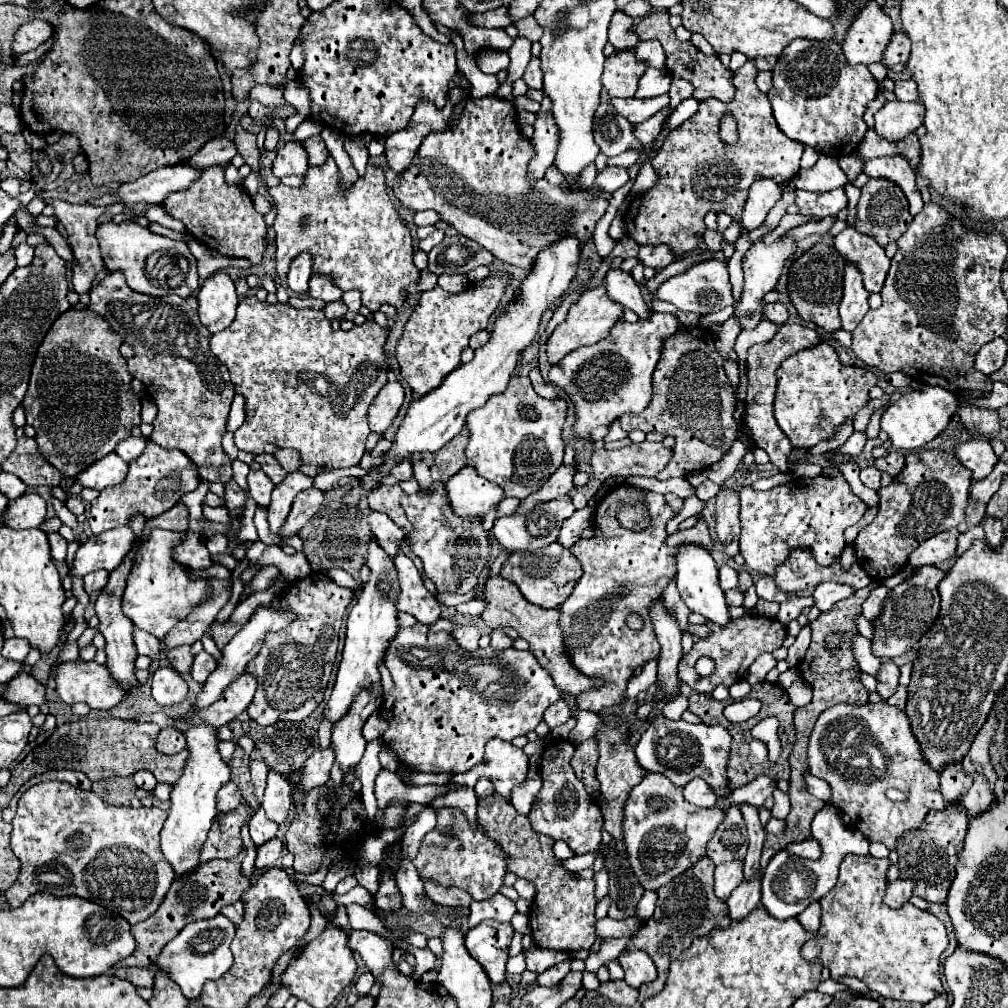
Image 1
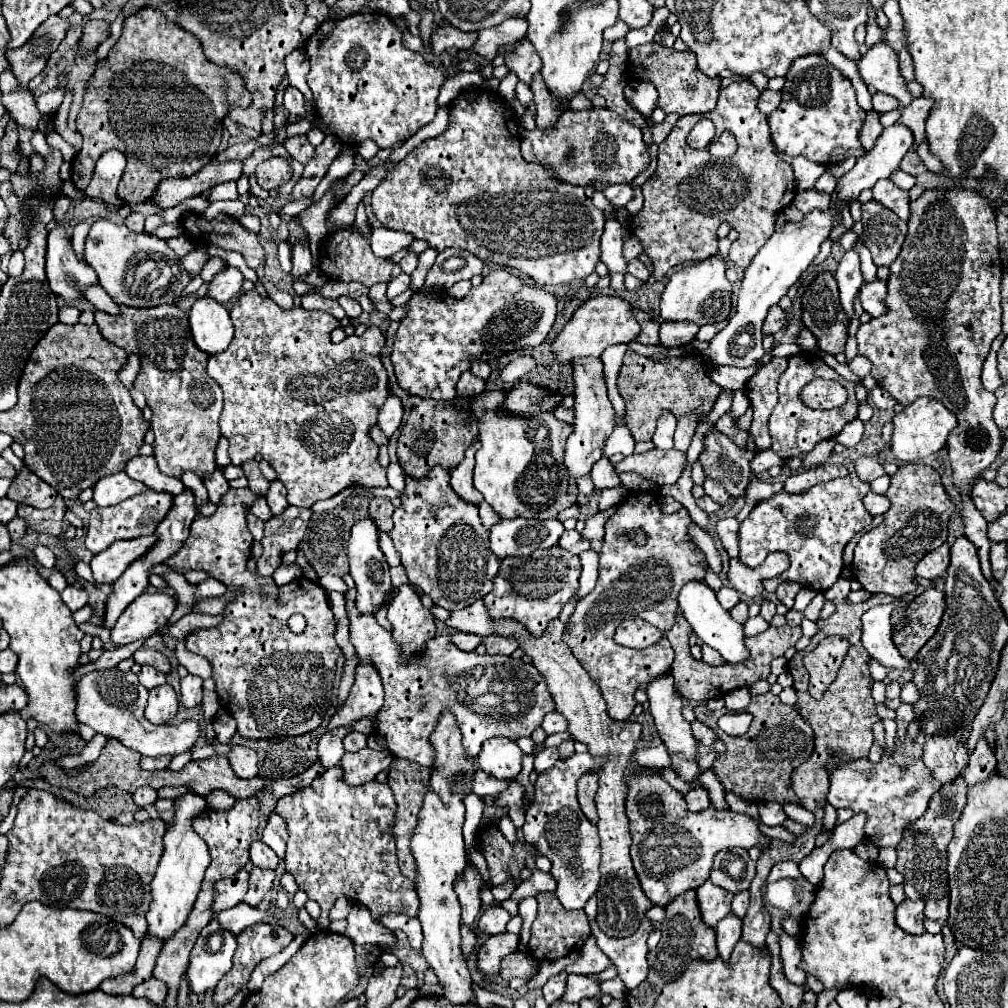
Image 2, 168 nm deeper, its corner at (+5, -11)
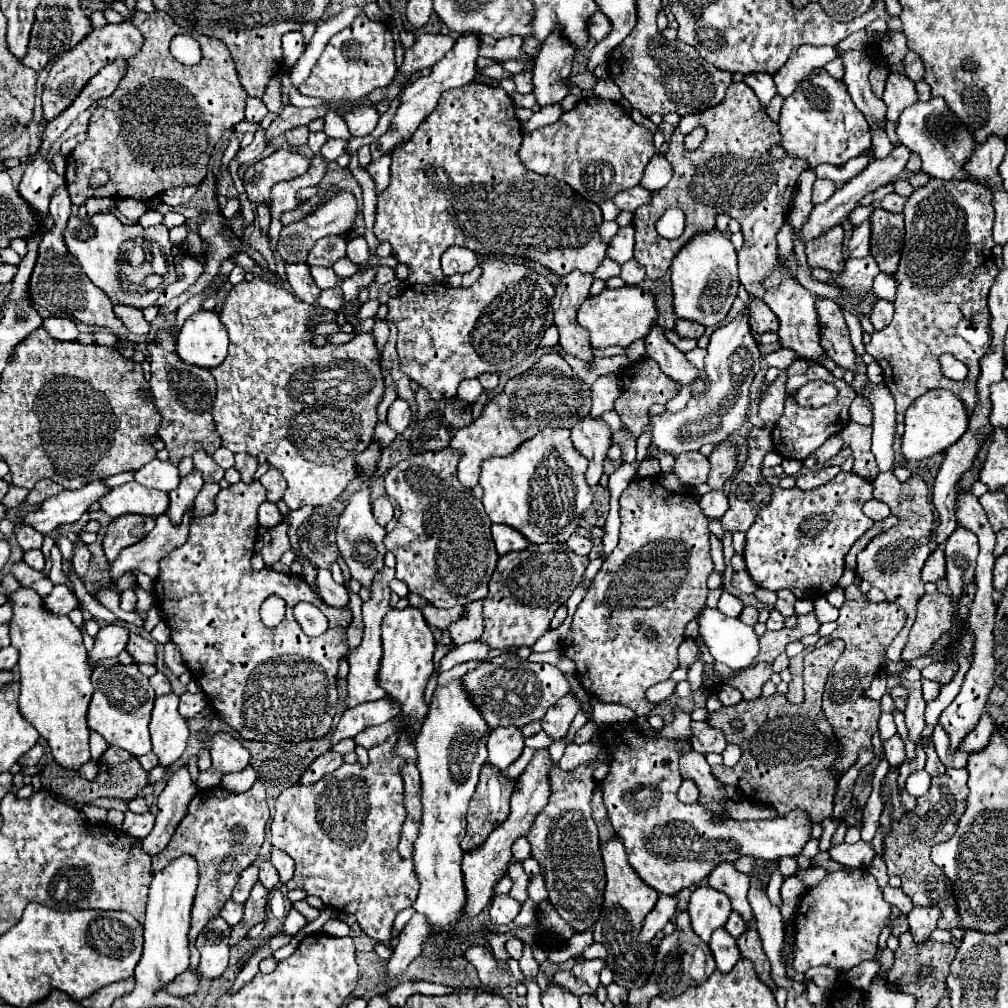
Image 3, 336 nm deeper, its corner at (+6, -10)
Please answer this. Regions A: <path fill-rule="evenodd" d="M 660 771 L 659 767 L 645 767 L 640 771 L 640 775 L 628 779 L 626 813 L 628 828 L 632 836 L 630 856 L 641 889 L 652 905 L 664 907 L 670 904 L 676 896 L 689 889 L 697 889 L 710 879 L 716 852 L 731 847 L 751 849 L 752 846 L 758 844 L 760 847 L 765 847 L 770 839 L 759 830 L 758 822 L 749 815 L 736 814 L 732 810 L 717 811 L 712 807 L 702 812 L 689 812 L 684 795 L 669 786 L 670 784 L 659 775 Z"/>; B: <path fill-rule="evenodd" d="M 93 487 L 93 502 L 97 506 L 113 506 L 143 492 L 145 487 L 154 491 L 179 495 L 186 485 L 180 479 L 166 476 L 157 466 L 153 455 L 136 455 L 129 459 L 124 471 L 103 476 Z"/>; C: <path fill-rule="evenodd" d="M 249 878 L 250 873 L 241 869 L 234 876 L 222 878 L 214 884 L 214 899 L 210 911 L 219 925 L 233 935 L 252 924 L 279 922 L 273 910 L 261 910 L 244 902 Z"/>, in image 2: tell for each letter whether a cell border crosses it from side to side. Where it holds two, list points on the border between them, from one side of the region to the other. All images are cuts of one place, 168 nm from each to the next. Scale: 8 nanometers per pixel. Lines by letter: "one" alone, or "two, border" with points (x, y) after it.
A: one
B: two, border (123, 471), (135, 479), (146, 486)
C: two, border (243, 901), (233, 907), (218, 911), (214, 915)

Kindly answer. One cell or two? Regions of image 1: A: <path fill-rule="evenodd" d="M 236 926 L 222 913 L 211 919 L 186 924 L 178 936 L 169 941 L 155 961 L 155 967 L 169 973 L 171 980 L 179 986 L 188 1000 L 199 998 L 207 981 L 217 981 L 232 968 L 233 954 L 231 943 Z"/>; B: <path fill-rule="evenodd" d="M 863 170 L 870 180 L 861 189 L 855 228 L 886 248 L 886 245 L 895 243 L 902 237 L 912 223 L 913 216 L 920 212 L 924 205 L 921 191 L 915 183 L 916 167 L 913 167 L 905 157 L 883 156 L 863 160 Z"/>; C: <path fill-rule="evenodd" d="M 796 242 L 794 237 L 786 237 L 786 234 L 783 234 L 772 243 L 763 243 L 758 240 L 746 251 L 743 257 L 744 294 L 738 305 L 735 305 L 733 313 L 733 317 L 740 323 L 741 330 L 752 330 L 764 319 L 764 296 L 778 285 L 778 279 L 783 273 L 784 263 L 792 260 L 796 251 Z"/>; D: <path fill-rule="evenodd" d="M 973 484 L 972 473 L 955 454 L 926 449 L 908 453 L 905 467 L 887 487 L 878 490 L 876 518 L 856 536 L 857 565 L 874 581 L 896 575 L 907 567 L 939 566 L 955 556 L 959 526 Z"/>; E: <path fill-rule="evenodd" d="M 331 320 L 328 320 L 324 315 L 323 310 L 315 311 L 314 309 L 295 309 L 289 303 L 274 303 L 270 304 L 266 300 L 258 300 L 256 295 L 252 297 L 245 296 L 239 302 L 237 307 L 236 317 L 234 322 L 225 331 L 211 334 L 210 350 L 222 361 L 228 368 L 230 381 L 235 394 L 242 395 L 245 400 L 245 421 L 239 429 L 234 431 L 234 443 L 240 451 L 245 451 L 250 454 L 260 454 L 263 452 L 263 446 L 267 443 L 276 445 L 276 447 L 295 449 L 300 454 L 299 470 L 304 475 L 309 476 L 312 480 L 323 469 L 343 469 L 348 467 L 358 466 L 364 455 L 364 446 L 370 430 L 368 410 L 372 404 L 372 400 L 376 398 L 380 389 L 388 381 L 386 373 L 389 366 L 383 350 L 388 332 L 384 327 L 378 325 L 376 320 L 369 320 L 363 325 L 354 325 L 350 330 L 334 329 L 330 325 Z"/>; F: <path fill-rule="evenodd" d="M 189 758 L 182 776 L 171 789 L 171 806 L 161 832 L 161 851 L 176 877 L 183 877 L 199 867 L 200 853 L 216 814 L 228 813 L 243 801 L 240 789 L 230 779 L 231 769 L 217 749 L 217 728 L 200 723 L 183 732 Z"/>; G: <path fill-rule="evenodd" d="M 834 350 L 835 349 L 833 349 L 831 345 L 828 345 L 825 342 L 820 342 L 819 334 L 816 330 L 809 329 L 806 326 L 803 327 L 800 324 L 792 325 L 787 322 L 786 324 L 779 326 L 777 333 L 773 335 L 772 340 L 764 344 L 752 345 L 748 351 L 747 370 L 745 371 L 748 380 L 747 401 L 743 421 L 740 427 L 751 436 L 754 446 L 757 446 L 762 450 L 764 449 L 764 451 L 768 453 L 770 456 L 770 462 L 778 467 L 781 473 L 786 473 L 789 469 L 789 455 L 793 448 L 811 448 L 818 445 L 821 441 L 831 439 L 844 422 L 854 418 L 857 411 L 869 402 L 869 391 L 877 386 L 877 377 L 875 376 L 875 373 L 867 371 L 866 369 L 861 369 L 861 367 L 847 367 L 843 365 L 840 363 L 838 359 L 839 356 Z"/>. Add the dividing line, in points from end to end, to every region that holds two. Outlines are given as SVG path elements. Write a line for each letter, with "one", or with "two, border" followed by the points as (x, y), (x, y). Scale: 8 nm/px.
A: one
B: two, border (870, 178), (886, 178), (891, 180), (905, 196), (908, 212), (912, 216)
C: one
D: two, border (957, 529), (953, 527), (926, 538), (908, 556), (906, 561), (908, 566)
E: one
F: two, border (231, 780), (226, 781), (217, 790), (215, 806), (219, 811)
G: two, border (820, 343), (802, 348), (788, 356), (775, 371), (773, 417), (792, 448)

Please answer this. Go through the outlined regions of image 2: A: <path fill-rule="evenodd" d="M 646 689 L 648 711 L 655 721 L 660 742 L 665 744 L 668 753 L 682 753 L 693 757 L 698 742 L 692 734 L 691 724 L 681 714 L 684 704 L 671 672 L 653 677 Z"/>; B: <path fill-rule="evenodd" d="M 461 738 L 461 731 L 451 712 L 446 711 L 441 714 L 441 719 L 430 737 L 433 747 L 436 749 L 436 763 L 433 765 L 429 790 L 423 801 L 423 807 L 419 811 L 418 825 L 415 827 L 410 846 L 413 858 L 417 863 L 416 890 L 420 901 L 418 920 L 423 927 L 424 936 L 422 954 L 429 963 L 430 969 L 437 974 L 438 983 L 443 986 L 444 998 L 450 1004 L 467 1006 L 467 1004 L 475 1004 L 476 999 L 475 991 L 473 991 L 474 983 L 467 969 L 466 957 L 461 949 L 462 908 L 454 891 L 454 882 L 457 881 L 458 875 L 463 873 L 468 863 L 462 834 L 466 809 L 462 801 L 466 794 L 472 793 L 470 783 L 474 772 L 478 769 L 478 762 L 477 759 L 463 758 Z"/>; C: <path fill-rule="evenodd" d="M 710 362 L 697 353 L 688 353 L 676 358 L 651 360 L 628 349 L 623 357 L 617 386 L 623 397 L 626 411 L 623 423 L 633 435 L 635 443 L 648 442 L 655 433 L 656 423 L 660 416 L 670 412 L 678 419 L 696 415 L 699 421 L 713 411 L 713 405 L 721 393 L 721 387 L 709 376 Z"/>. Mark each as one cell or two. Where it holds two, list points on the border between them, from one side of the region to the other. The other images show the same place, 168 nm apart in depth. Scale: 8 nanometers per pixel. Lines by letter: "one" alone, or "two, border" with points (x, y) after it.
A: one
B: one
C: one

